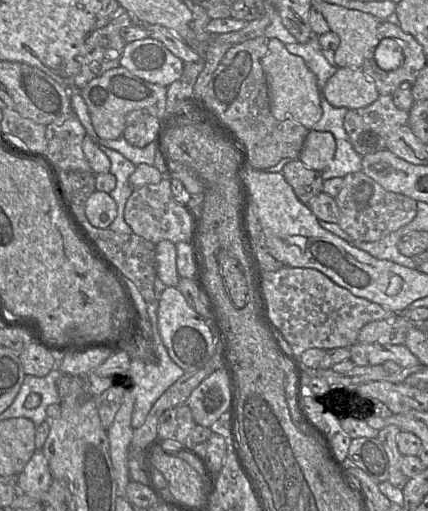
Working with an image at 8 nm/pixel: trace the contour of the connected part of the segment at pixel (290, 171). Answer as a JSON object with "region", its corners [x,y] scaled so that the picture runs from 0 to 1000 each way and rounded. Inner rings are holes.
{"region":[[[685,311],[671,319],[659,341],[696,389],[715,401],[755,376],[759,352],[750,346],[748,337],[717,329],[699,311]]]}

